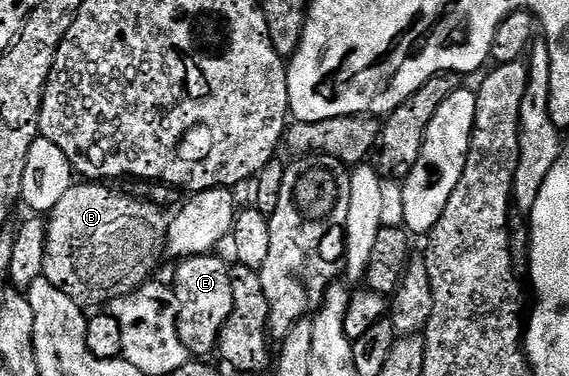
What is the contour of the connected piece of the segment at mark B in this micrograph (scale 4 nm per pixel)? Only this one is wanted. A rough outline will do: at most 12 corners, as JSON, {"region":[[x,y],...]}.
{"region":[[98,181],[48,212],[44,277],[83,309],[135,294],[168,215]]}

